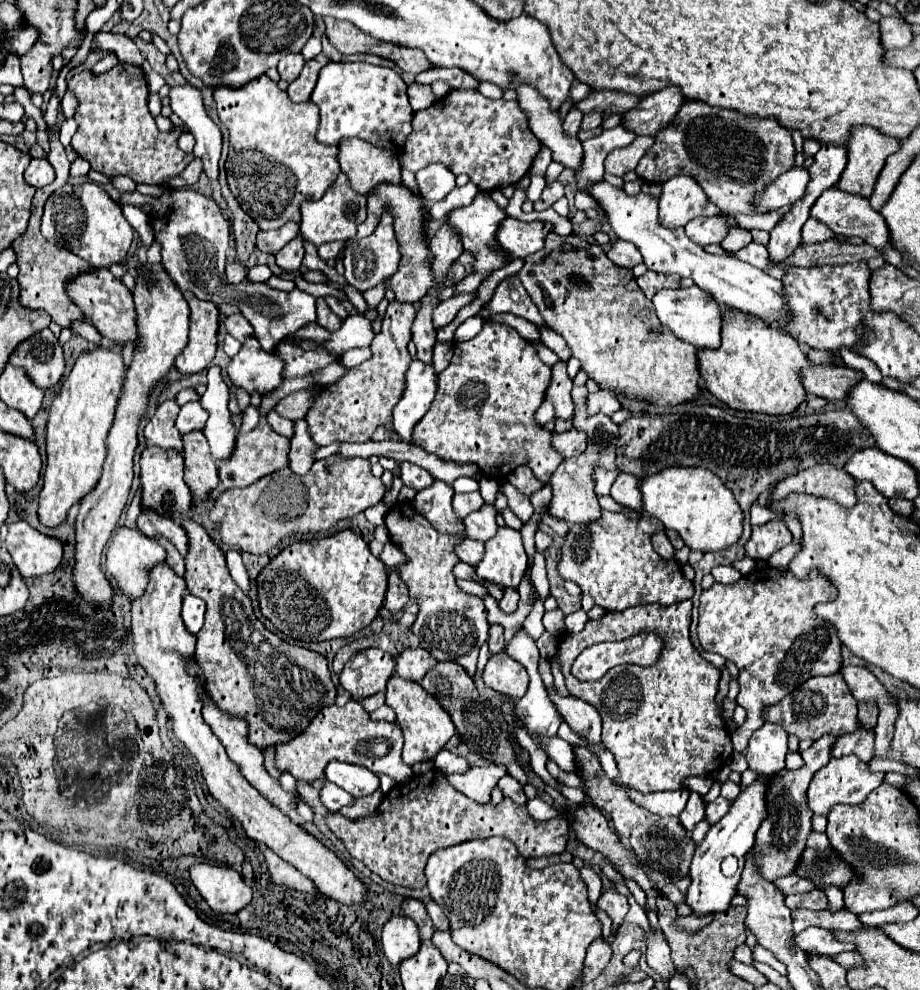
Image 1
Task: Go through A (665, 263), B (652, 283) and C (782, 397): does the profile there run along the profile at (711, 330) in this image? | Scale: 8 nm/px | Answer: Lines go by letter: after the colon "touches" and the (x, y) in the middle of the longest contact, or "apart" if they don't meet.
A: touches (711, 294)
B: touches (663, 289)
C: touches (720, 334)

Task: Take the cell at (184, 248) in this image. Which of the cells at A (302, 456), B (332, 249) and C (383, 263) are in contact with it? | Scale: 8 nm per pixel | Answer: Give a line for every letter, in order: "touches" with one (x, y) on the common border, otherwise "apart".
A: apart
B: apart
C: apart

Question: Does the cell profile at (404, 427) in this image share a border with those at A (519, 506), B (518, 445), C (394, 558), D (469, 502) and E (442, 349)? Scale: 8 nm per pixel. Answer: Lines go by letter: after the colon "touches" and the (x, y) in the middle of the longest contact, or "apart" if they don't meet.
A: apart
B: touches (428, 409)
C: apart
D: apart
E: touches (434, 369)

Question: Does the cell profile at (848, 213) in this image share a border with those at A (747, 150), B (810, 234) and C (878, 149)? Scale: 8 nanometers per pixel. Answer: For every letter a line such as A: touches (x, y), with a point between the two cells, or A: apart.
A: apart
B: touches (824, 225)
C: touches (851, 193)

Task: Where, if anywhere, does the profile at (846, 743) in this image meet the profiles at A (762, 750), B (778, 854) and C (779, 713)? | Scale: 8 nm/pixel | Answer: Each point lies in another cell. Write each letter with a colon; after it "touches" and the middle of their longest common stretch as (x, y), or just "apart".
A: apart
B: touches (831, 746)
C: touches (848, 732)

